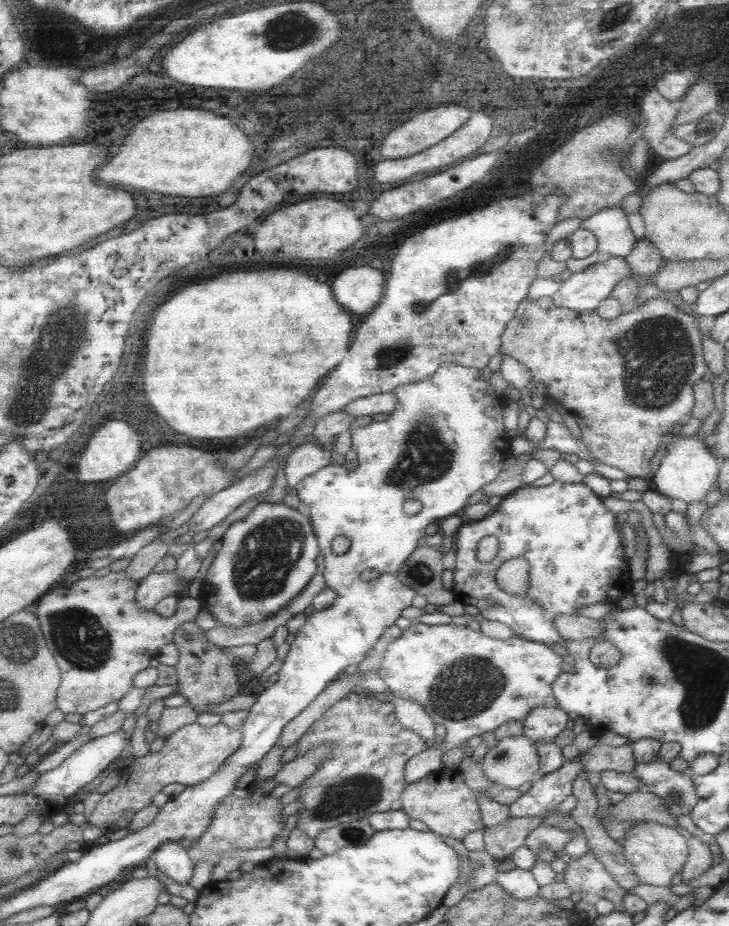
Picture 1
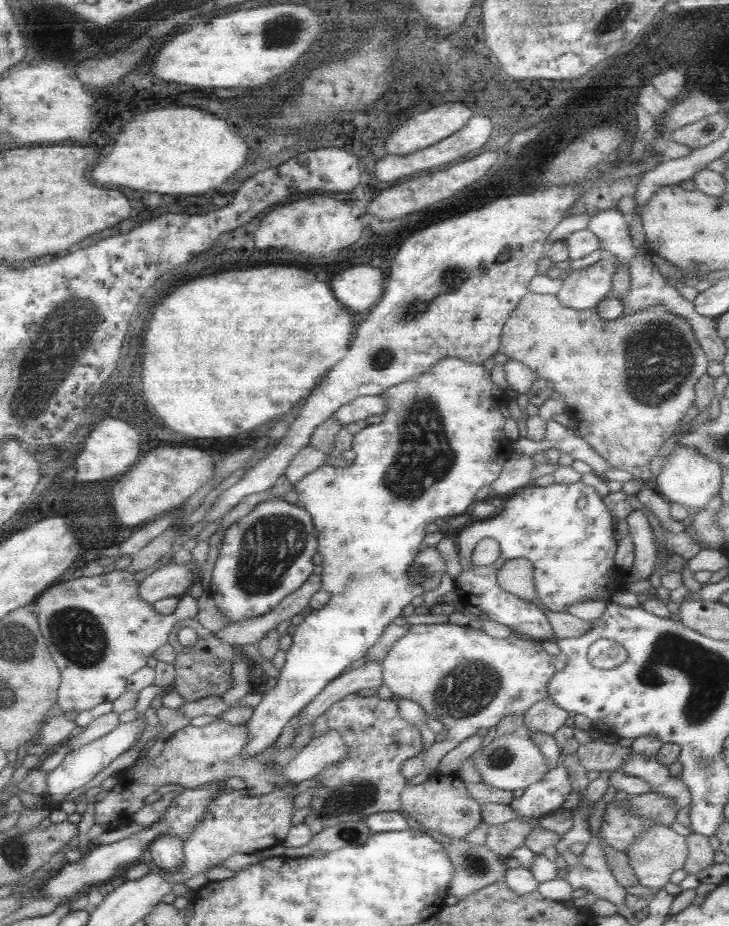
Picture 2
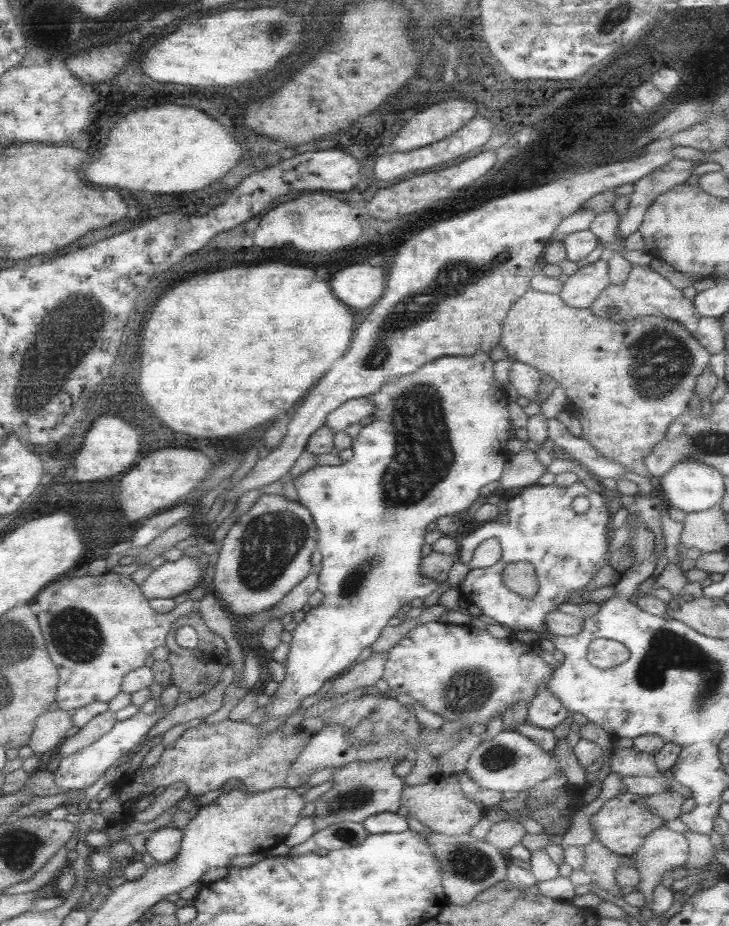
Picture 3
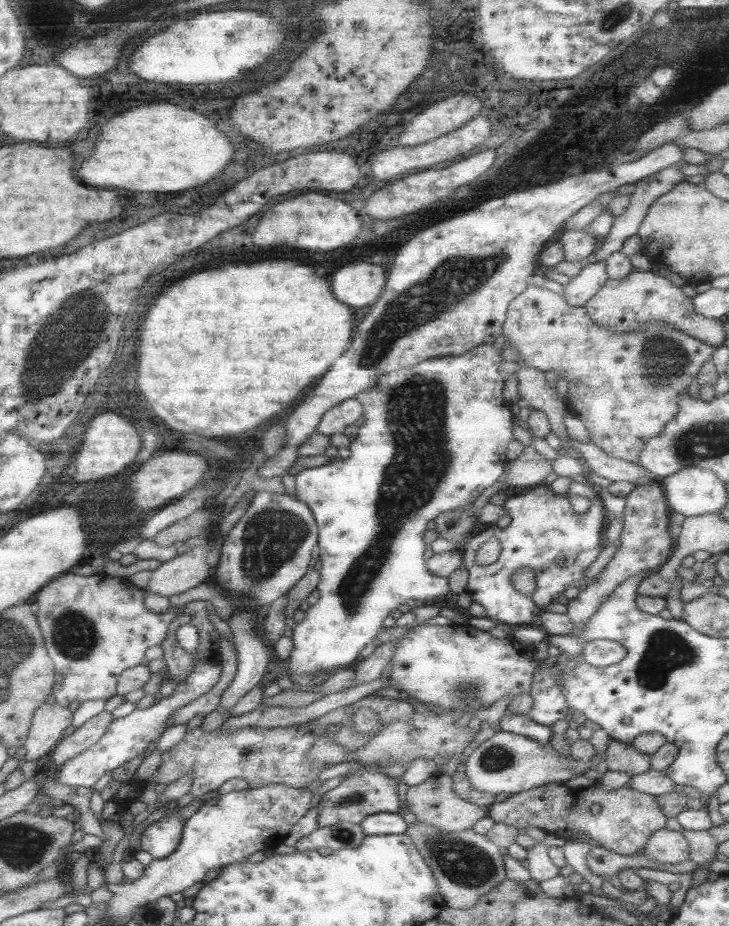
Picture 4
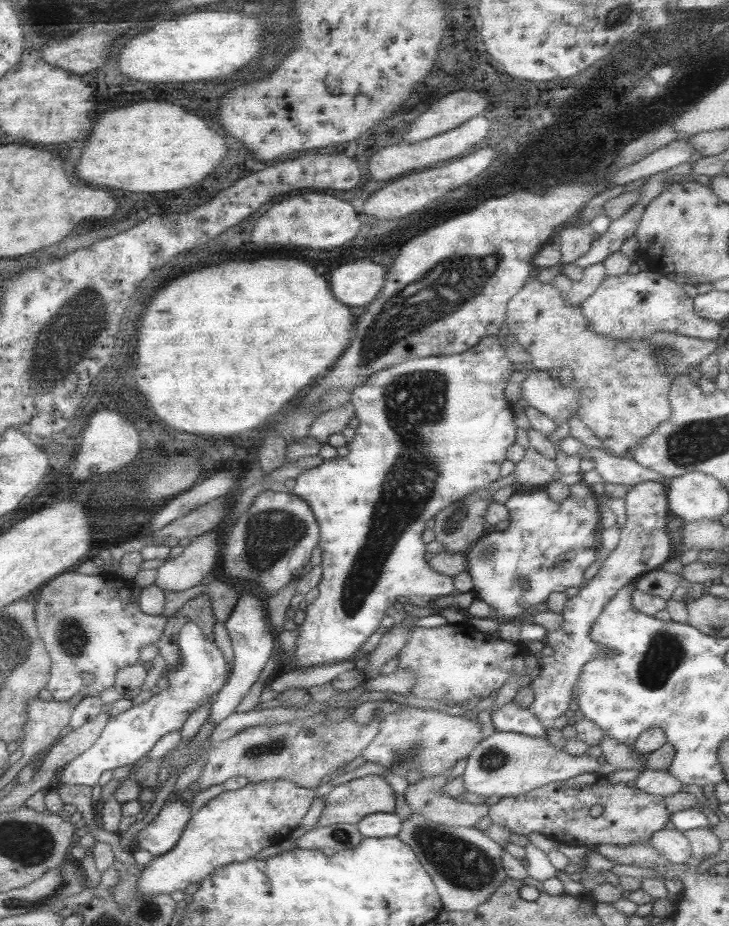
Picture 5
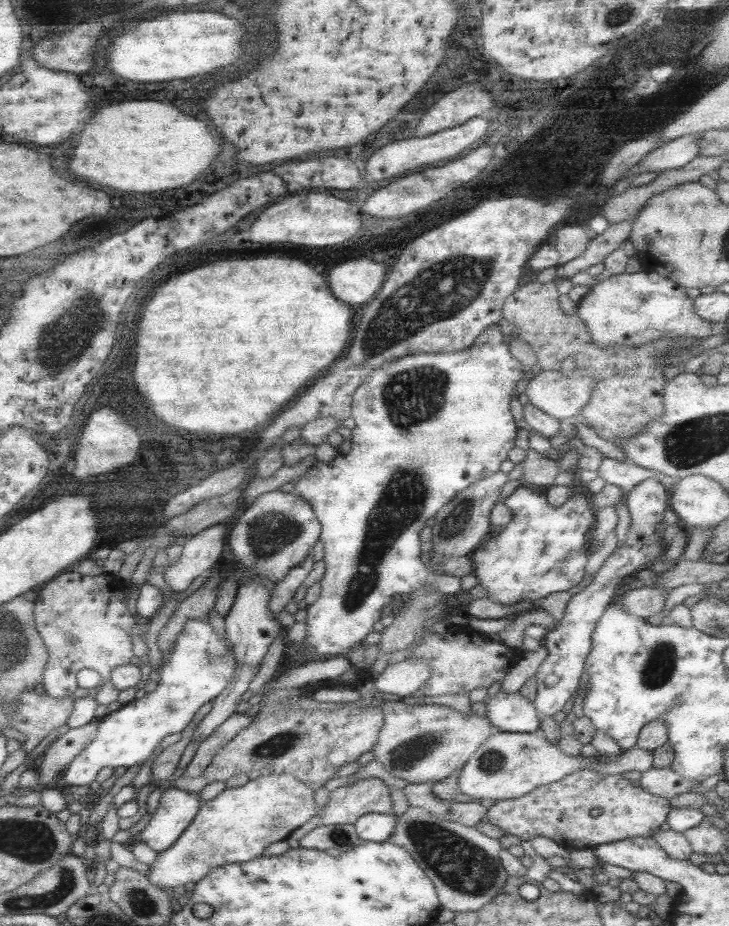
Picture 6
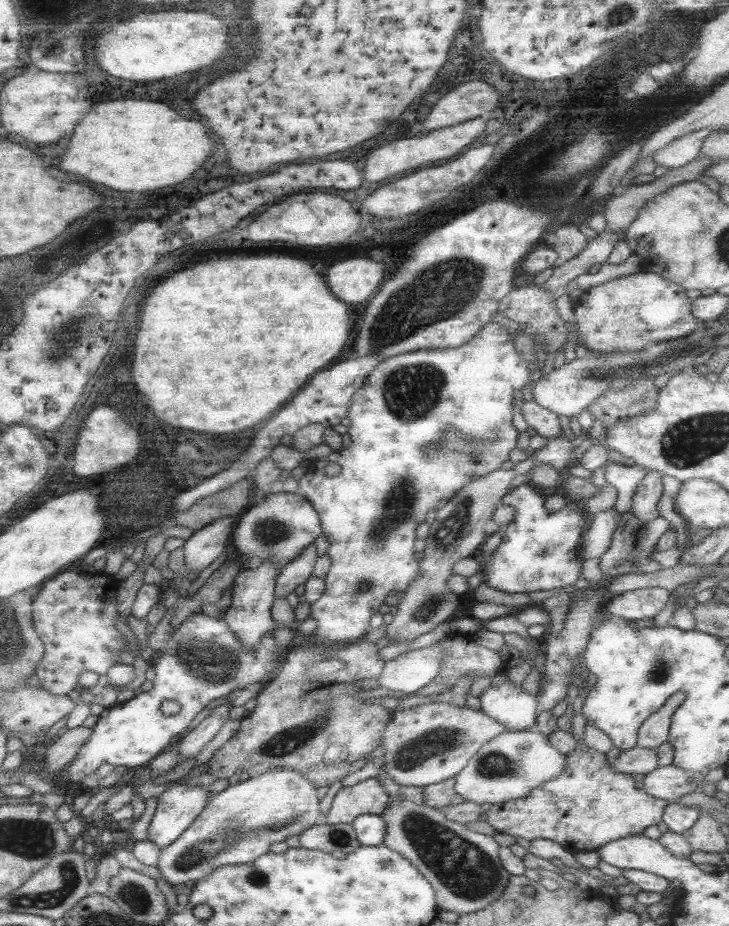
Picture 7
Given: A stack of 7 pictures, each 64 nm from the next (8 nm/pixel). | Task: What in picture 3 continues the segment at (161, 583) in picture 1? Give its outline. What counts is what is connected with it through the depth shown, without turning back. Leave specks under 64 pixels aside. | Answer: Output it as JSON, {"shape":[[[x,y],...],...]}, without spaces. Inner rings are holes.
{"shape":[[[182,555],[175,561],[165,561],[139,584],[143,597],[180,599],[181,594],[198,586],[203,574],[203,566],[192,556]]]}

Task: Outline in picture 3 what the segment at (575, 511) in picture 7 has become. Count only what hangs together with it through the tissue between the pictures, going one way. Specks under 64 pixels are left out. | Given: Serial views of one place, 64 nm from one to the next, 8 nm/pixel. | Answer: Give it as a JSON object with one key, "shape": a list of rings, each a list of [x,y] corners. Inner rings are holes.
{"shape":[[[575,481],[569,486],[553,486],[551,485],[531,485],[523,488],[520,494],[517,494],[506,502],[504,519],[505,523],[501,523],[499,517],[489,522],[481,522],[472,524],[466,529],[457,541],[457,560],[461,564],[469,564],[470,557],[474,548],[483,542],[486,538],[495,538],[499,542],[500,557],[495,564],[487,566],[484,569],[469,569],[465,577],[458,586],[459,596],[463,600],[474,604],[481,610],[481,618],[501,626],[507,626],[512,632],[527,630],[527,632],[535,632],[538,637],[548,635],[547,626],[545,626],[545,615],[563,602],[567,602],[569,592],[577,590],[584,593],[583,588],[590,578],[605,564],[606,553],[608,553],[608,544],[610,540],[609,520],[611,514],[606,506],[607,496],[597,487],[589,489],[586,484]],[[575,496],[586,496],[589,501],[589,508],[586,512],[576,513],[571,508],[571,502]],[[513,562],[529,562],[534,566],[534,574],[536,576],[537,590],[531,598],[523,598],[509,592],[509,589],[503,584],[501,572],[507,564]]]}

